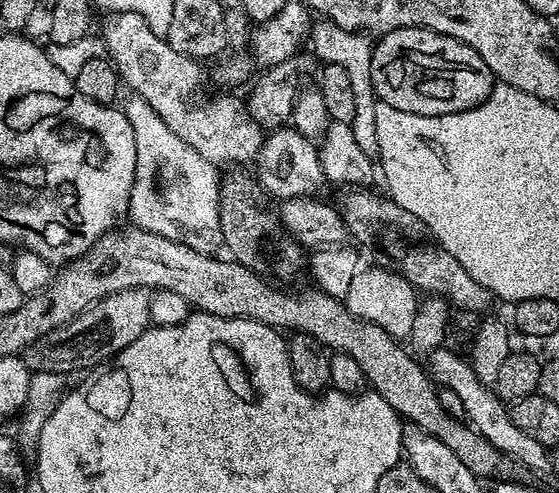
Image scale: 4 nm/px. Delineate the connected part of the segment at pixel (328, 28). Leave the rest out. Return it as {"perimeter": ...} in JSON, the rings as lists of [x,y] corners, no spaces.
{"perimeter":[[[316,20],[312,24],[310,46],[311,42],[311,53],[321,63],[338,64],[341,68],[346,68],[346,72],[350,75],[350,84],[354,88],[354,104],[356,105],[354,108],[354,120],[350,123],[354,132],[354,140],[358,140],[362,152],[366,152],[370,156],[379,155],[378,124],[374,121],[374,112],[376,111],[378,99],[372,90],[372,81],[370,80],[373,39],[363,33],[342,28],[333,22]]]}

